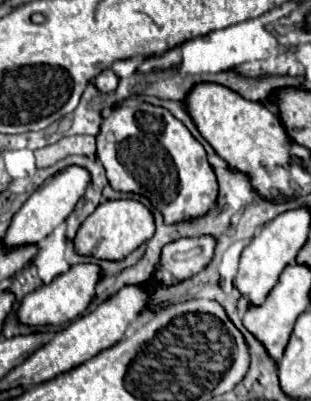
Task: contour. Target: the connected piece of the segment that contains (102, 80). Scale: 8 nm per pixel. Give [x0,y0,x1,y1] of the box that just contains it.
[95,70,119,94]

